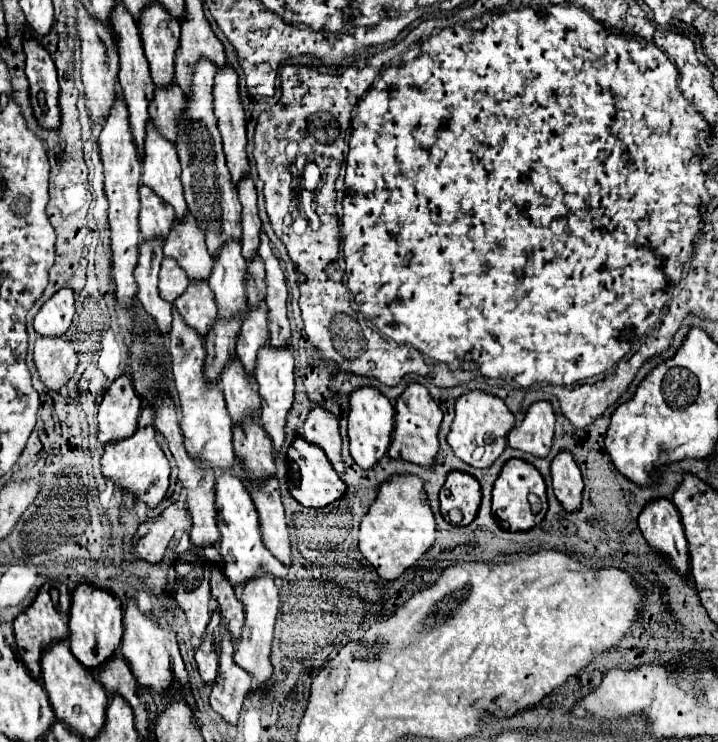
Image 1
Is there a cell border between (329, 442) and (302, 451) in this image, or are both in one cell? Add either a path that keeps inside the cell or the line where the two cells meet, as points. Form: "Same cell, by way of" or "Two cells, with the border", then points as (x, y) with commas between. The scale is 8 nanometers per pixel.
Two cells, with the border (303, 437), (310, 444), (315, 444), (325, 452), (329, 463), (332, 463), (334, 470), (341, 476)

